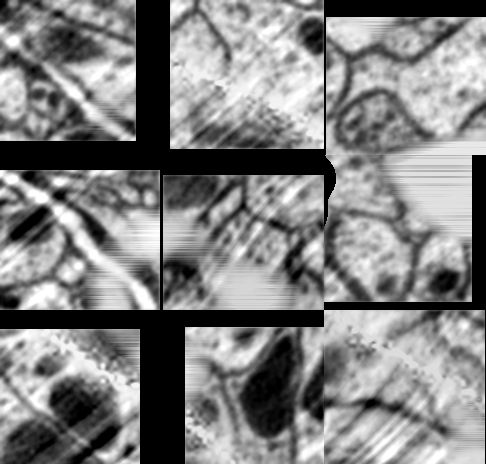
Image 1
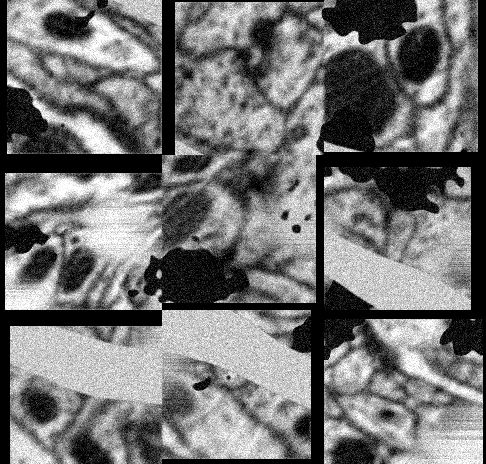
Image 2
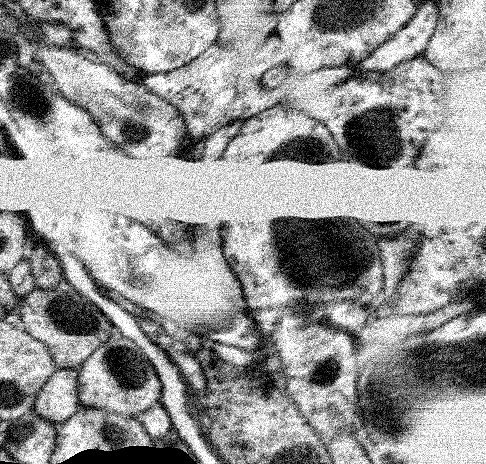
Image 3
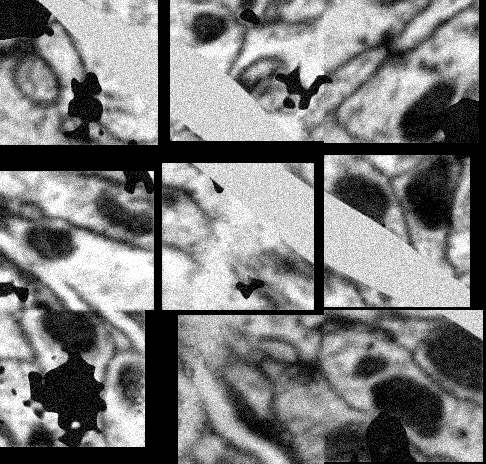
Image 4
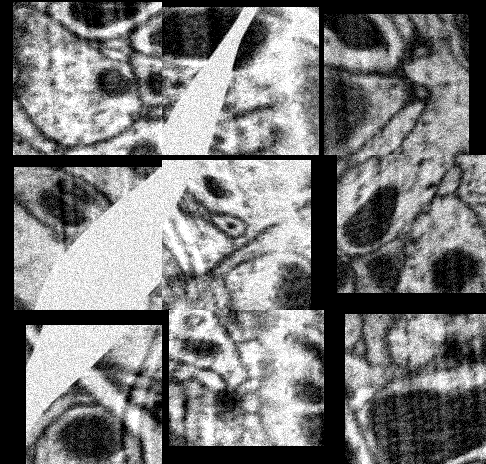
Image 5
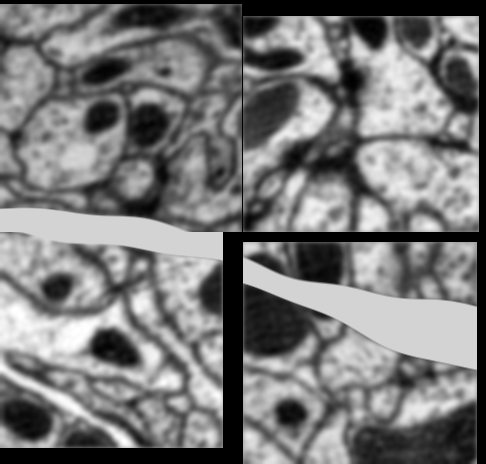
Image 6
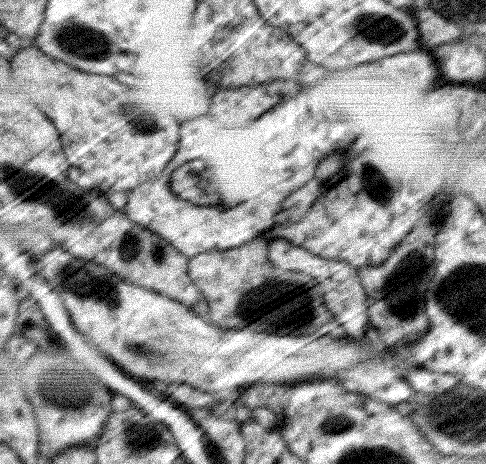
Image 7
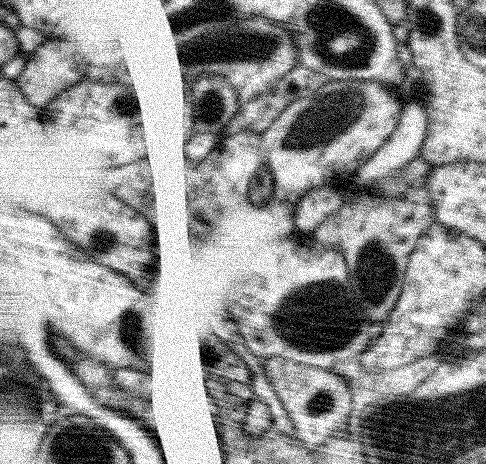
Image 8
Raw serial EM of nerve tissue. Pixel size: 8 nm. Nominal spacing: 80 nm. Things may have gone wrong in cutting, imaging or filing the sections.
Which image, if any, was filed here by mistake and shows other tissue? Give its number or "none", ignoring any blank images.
none

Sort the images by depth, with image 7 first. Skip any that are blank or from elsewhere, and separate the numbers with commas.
7, 1, 4, 5, 3, 8, 6, 2

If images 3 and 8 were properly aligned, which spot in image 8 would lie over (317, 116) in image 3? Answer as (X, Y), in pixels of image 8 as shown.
(326, 258)

